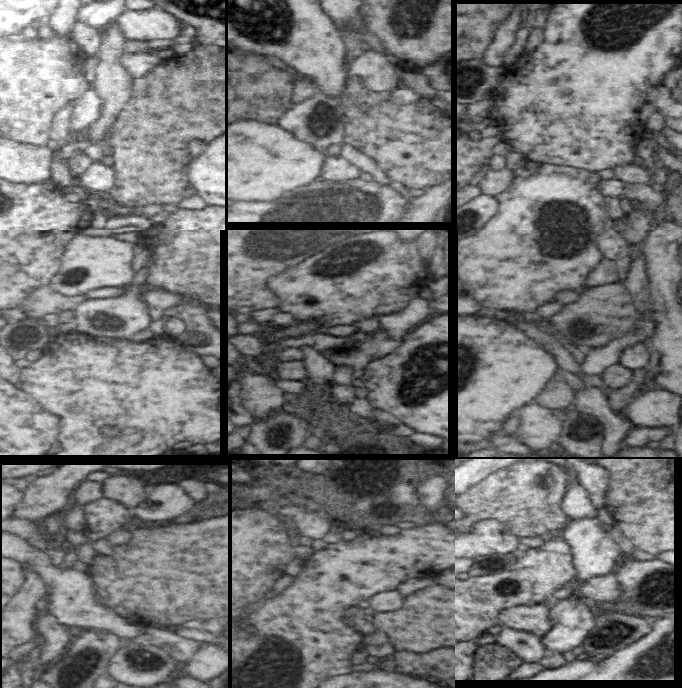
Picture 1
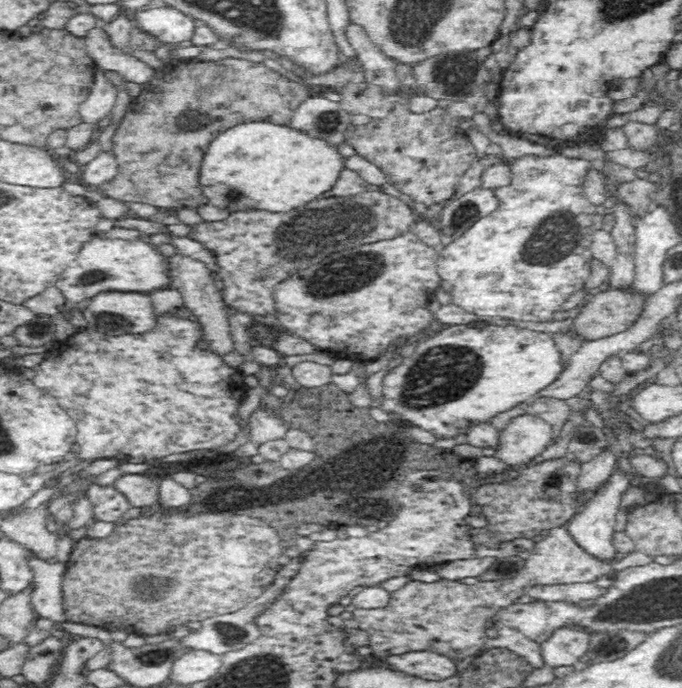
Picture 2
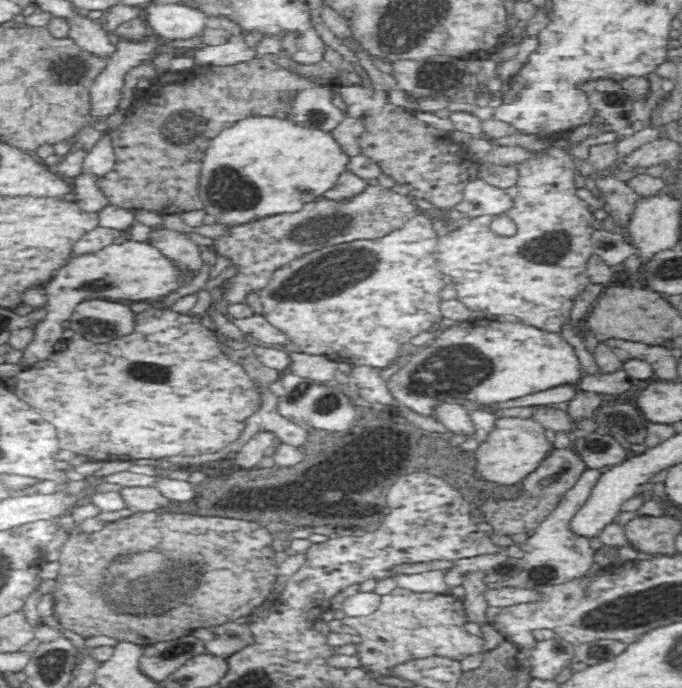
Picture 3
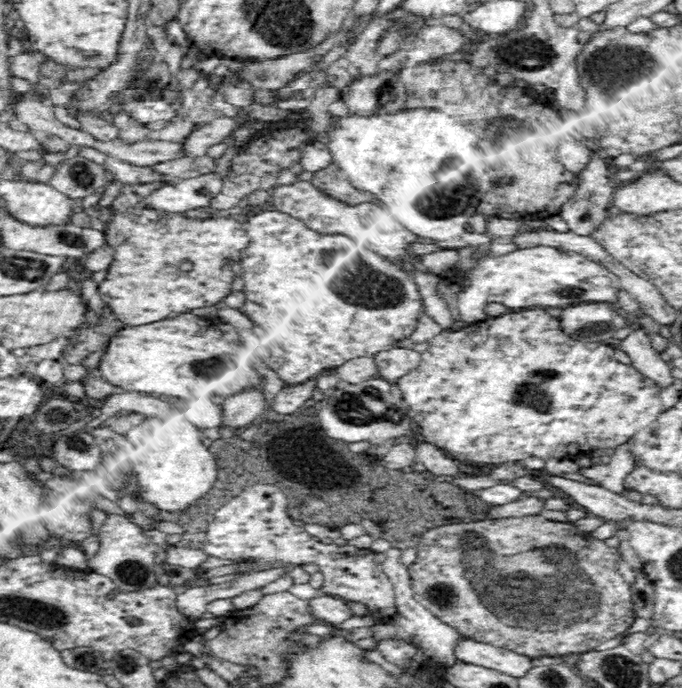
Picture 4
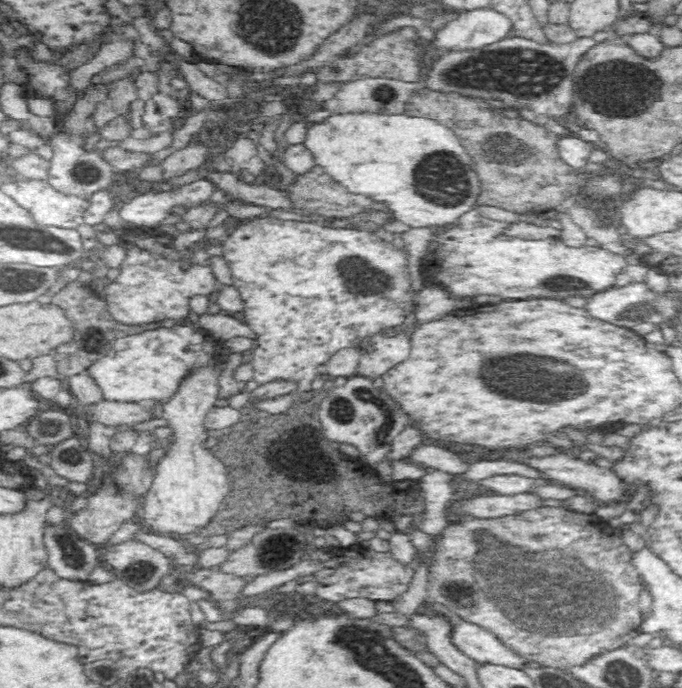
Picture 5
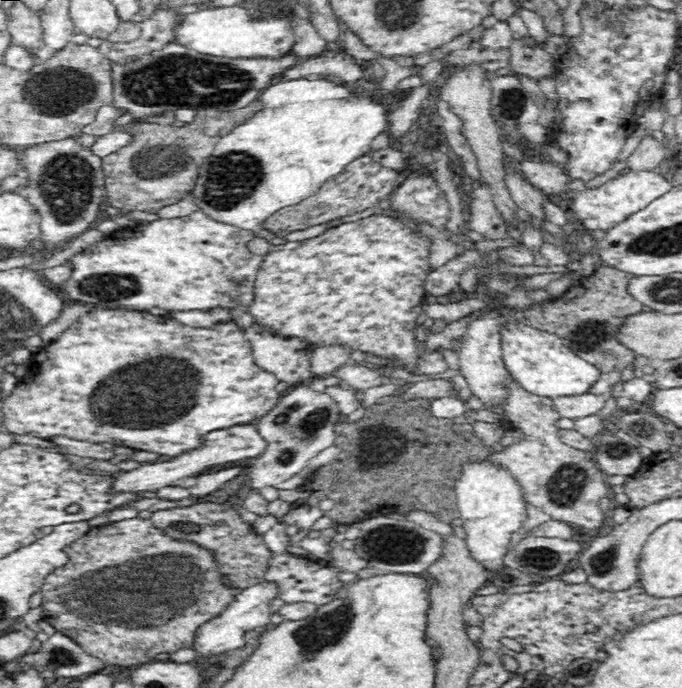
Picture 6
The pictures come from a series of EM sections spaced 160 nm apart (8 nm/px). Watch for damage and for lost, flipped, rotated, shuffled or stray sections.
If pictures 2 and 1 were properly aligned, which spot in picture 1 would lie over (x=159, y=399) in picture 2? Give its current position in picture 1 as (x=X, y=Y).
(x=145, y=398)

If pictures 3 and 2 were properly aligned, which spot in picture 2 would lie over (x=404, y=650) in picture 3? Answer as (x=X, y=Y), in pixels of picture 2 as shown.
(x=405, y=645)

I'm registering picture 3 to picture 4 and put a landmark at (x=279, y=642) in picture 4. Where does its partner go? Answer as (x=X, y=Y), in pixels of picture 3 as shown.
(x=397, y=638)

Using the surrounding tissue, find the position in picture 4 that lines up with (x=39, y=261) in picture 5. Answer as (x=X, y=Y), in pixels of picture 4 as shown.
(x=42, y=253)

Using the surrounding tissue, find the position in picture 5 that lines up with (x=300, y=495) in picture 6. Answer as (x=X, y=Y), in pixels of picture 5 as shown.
(x=370, y=492)

